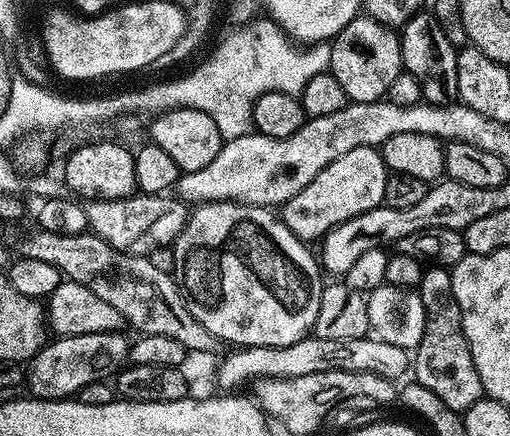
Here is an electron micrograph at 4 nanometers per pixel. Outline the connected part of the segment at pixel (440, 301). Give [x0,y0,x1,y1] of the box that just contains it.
[413,267,485,414]

